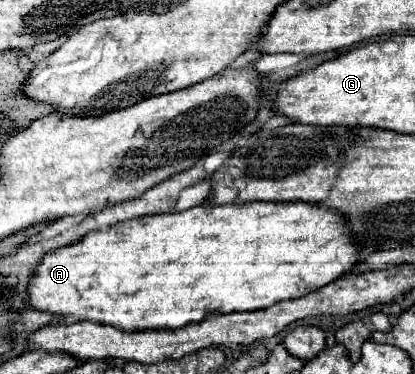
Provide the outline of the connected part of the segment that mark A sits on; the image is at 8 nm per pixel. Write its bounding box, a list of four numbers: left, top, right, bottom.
[26,201,358,331]

